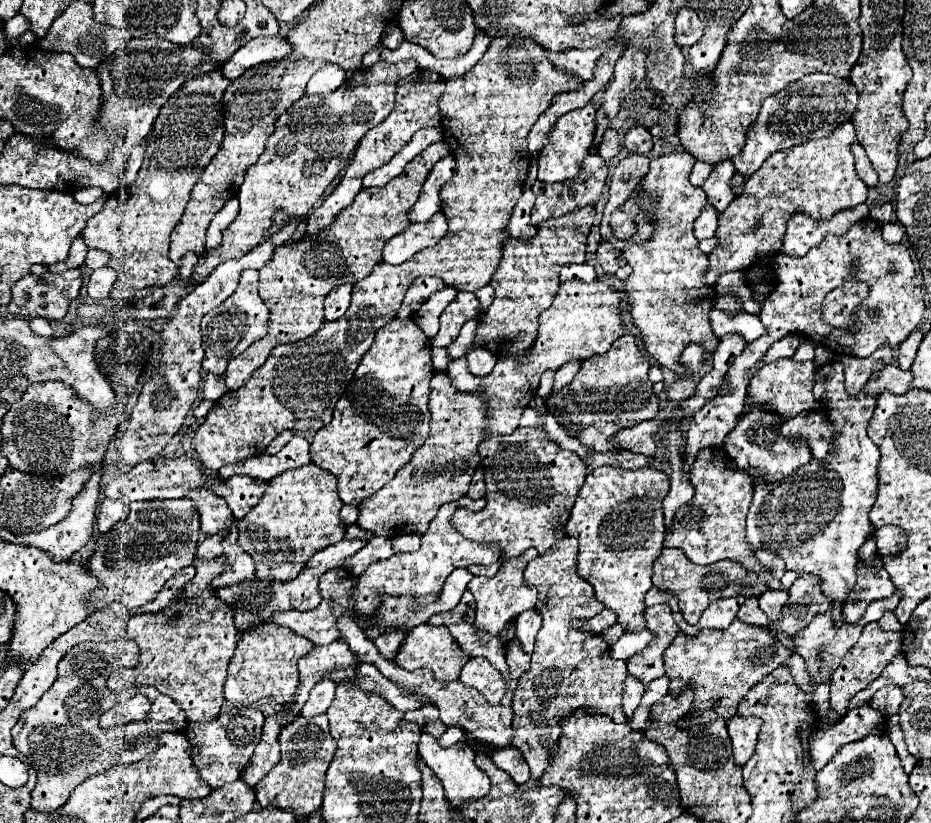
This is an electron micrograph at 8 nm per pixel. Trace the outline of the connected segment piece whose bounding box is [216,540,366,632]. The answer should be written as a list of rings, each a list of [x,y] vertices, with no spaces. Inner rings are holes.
[[[340,540],[338,544],[330,544],[322,550],[318,550],[308,562],[306,568],[298,574],[298,578],[290,580],[290,582],[276,582],[276,580],[246,580],[242,584],[234,584],[234,586],[224,586],[216,590],[216,596],[222,602],[230,602],[236,608],[236,624],[238,630],[244,632],[244,628],[248,628],[250,624],[258,624],[262,620],[266,620],[272,612],[276,610],[312,610],[320,604],[322,596],[318,592],[318,576],[330,568],[338,568],[342,564],[342,560],[346,560],[348,556],[352,556],[354,552],[358,552],[362,546],[366,544],[366,540]]]

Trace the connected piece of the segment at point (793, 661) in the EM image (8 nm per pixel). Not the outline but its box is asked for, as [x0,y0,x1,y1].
[784,655,810,692]

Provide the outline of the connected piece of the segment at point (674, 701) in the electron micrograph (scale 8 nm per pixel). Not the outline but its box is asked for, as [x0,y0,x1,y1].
[650,686,694,722]

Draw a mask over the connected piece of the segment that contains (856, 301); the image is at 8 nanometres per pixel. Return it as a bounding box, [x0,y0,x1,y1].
[822,280,868,330]

